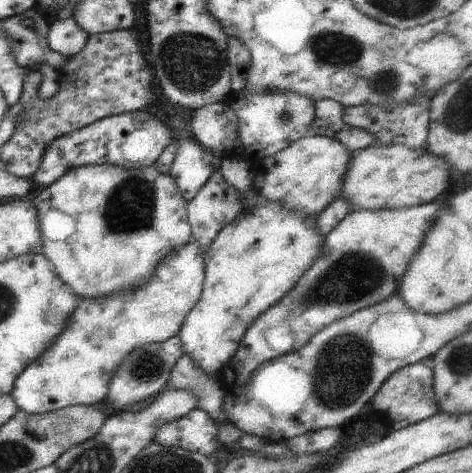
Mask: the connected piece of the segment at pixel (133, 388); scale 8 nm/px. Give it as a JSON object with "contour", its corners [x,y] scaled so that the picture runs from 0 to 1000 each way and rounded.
{"contour":[[[379,708],[367,710],[341,725],[318,725],[294,732],[263,753],[258,770],[233,799],[229,814],[229,846],[246,867],[271,863],[280,854],[318,846],[358,820],[362,782],[373,763],[392,746]]]}

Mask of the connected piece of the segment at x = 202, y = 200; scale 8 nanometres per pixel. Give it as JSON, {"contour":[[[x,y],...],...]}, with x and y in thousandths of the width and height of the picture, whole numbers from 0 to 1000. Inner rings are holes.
{"contour":[[[458,359],[419,410],[396,425],[396,463],[411,512],[436,529],[462,490],[515,446],[496,397]]]}

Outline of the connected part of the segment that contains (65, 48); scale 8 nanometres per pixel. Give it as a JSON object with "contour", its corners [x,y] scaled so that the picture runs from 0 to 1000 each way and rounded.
{"contour":[[[148,34],[138,40],[123,40],[104,51],[102,89],[114,110],[161,118],[191,72],[161,47],[159,38]]]}

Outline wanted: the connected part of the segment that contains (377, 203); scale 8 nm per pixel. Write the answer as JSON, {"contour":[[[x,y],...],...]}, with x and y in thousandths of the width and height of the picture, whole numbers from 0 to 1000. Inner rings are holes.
{"contour":[[[790,304],[765,319],[752,319],[737,347],[725,416],[750,442],[809,444],[809,440],[869,440],[881,431],[915,427],[936,412],[953,385],[958,351],[936,334],[896,313],[864,313],[856,304]]]}

